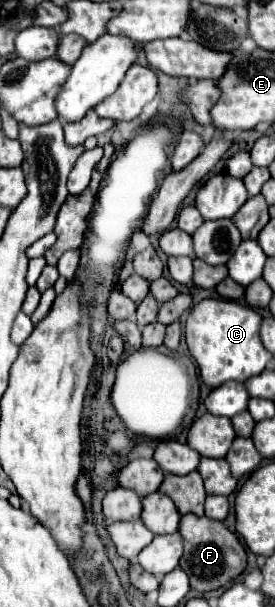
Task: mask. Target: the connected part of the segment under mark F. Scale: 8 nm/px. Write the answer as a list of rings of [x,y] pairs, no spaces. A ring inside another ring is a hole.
[[[183,515],[179,521],[179,533],[185,541],[185,553],[181,557],[179,567],[189,575],[191,587],[195,591],[213,591],[219,589],[227,583],[231,583],[235,577],[239,577],[245,571],[247,559],[245,559],[245,549],[239,541],[239,537],[229,531],[221,521],[209,519],[209,517],[197,517],[197,515]]]

